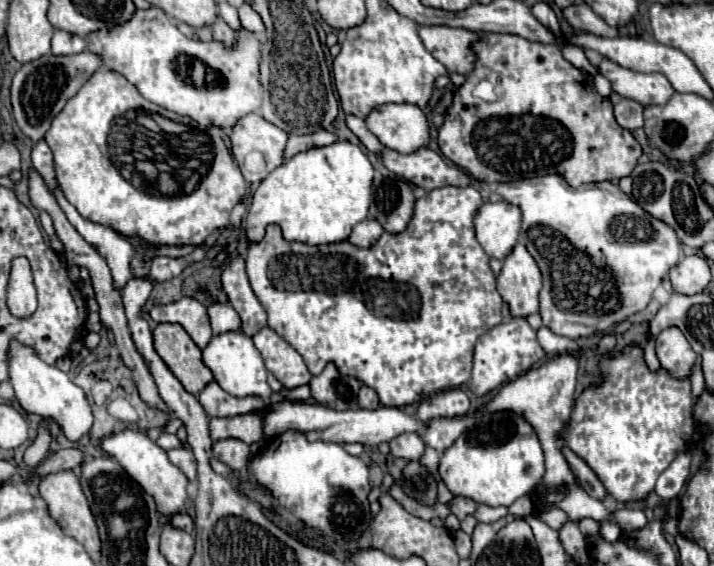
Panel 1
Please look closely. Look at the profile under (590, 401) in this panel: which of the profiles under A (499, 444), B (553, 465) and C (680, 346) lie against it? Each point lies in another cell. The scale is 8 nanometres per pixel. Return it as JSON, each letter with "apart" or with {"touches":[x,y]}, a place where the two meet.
{"A":"apart","B":{"touches":[566,422]},"C":{"touches":[673,375]}}

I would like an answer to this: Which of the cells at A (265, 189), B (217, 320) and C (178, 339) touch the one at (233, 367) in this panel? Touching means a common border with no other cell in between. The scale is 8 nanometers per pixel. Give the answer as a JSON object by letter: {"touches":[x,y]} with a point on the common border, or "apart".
{"A":"apart","B":{"touches":[226,332]},"C":{"touches":[206,366]}}

